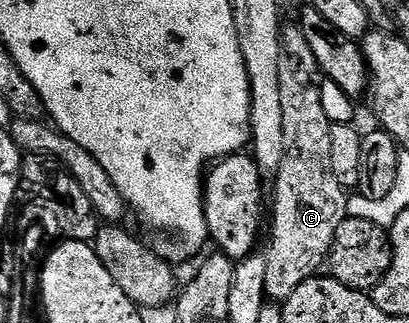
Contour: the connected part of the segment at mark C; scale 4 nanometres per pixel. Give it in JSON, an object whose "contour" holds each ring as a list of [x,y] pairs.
{"contour":[[[291,22],[291,25],[284,27],[281,31],[281,54],[279,55],[279,65],[277,66],[277,75],[281,77],[281,122],[283,123],[283,133],[285,134],[285,146],[283,147],[283,161],[279,167],[279,173],[273,177],[275,184],[275,217],[270,217],[269,228],[271,224],[271,245],[265,248],[267,257],[267,269],[265,270],[265,290],[267,291],[267,299],[271,302],[286,302],[288,298],[295,293],[297,286],[301,286],[301,282],[312,279],[320,271],[319,268],[324,267],[325,261],[328,259],[331,251],[331,244],[335,241],[337,234],[337,226],[341,226],[341,222],[348,219],[347,215],[347,198],[348,193],[342,184],[337,182],[337,178],[331,169],[329,162],[329,130],[332,122],[325,114],[325,106],[321,106],[321,90],[323,89],[323,80],[317,66],[317,58],[313,58],[313,50],[309,50],[309,42],[305,42],[305,34],[298,23]]]}

